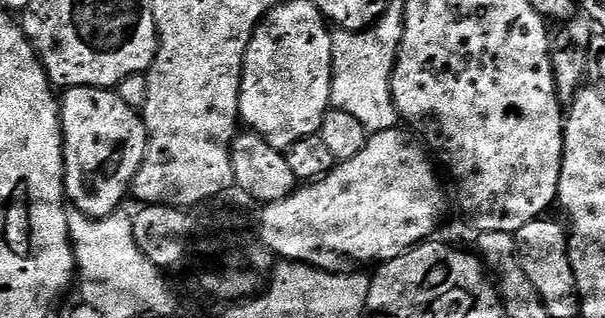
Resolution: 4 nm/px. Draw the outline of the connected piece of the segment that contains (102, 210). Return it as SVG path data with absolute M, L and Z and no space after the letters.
M79 86L66 88L59 100L61 110L61 137L65 143L65 194L68 203L76 211L88 216L103 217L118 211L121 204L130 195L135 174L143 166L147 154L149 135L145 129L142 113L136 108L127 106L119 98L116 90L111 88L92 88Z

